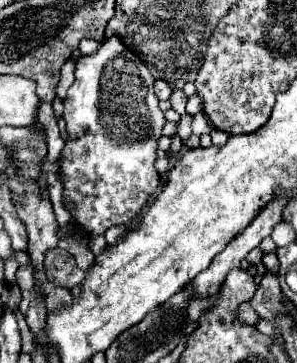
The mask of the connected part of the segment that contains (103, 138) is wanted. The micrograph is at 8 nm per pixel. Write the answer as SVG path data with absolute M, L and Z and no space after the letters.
M114 35L114 37L108 37L108 39L98 47L98 51L92 53L92 55L80 55L74 73L76 73L76 81L74 81L72 87L68 89L68 97L64 99L64 115L62 115L62 119L66 121L66 131L68 131L68 135L70 135L70 141L64 143L64 149L62 149L62 157L64 157L64 163L62 163L62 173L64 173L64 193L62 193L62 199L64 199L64 205L70 209L70 213L74 215L74 219L76 219L80 225L84 225L84 229L86 229L88 233L98 235L98 233L104 233L104 231L106 231L108 227L112 227L112 225L130 225L132 219L144 209L144 205L148 203L150 195L156 191L156 187L158 187L158 183L160 183L160 175L158 175L158 171L156 171L156 167L154 167L154 161L156 161L156 147L158 147L156 141L158 141L158 137L162 135L162 127L164 127L166 119L164 119L162 109L158 107L158 97L156 97L154 89L152 89L154 77L152 77L150 69L140 61L140 57L138 57L132 49L128 49L126 45L122 45L122 39L120 39L120 37L116 37L116 35Z

